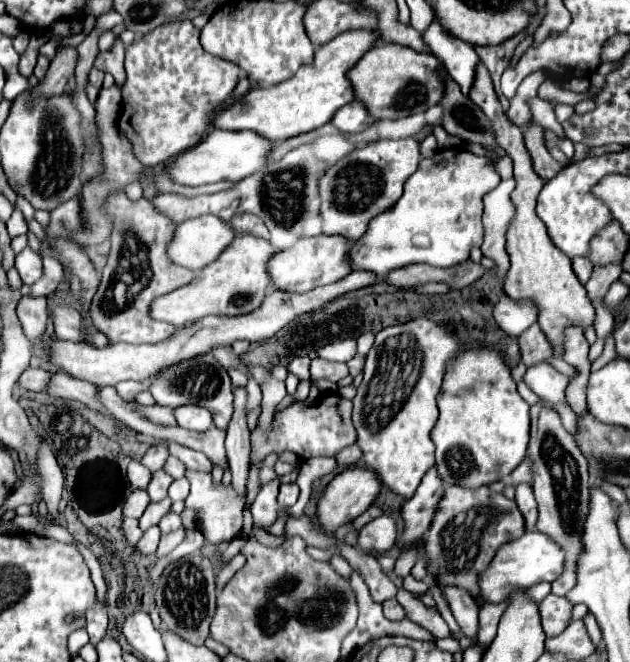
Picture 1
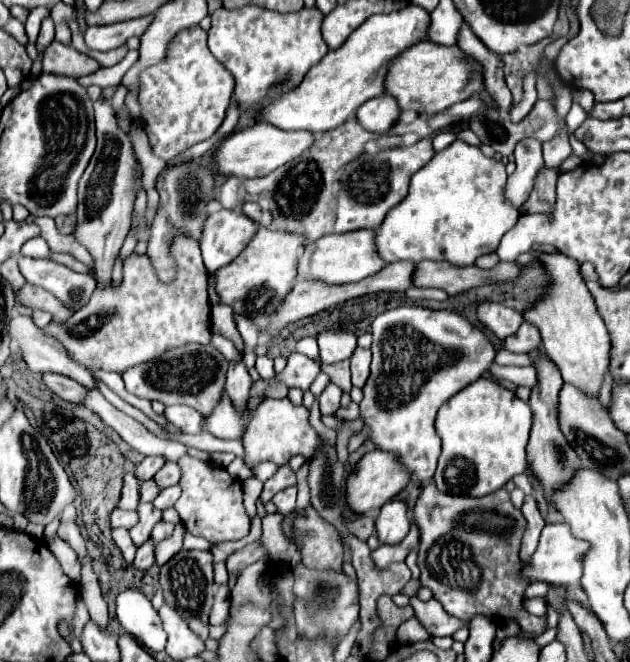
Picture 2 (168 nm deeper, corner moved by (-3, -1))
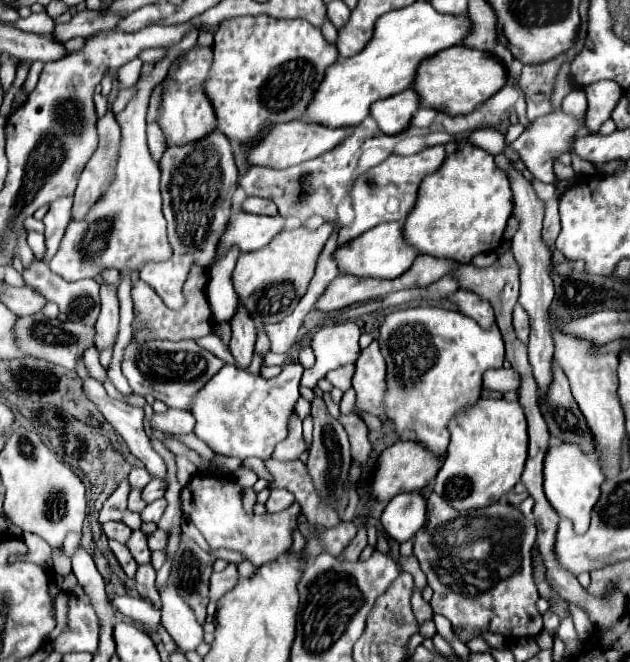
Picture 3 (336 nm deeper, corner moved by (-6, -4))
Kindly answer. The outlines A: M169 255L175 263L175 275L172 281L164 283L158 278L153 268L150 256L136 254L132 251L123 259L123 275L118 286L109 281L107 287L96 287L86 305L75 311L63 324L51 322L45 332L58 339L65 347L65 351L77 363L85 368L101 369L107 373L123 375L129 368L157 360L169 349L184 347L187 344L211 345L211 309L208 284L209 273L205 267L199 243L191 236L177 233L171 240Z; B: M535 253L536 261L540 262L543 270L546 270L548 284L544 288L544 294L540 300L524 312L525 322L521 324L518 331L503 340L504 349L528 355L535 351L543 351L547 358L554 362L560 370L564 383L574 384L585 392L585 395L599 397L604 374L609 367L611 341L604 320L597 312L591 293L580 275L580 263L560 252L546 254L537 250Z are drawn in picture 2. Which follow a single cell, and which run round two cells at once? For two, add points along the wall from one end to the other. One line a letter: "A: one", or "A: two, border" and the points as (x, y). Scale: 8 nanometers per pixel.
A: one
B: two, border (525, 322), (528, 321), (539, 331), (543, 350)

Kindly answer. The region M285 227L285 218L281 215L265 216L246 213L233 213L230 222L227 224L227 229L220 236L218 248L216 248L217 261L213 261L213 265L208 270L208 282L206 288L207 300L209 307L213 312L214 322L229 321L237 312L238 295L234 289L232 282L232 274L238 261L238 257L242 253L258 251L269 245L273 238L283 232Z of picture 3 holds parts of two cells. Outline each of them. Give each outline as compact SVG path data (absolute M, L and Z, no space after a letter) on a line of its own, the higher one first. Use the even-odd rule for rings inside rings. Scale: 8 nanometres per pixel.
M246 211L233 213L227 229L220 236L216 256L222 257L234 246L242 253L263 249L283 232L284 227L285 218L278 214L265 216Z
M231 247L222 257L217 257L208 270L208 282L206 288L209 307L213 312L214 322L229 321L237 312L238 295L232 282L232 274L242 252Z

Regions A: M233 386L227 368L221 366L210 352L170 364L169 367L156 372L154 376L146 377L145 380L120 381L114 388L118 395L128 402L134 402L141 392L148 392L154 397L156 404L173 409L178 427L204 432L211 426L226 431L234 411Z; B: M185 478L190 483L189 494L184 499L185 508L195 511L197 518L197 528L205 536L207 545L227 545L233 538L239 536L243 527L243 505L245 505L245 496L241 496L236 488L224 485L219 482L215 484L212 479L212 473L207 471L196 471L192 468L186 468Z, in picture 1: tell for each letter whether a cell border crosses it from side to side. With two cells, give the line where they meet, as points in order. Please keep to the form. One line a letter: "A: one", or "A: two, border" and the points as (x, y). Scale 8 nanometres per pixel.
A: two, border (173, 410), (177, 406), (189, 403), (203, 406), (209, 411), (214, 425)
B: one

